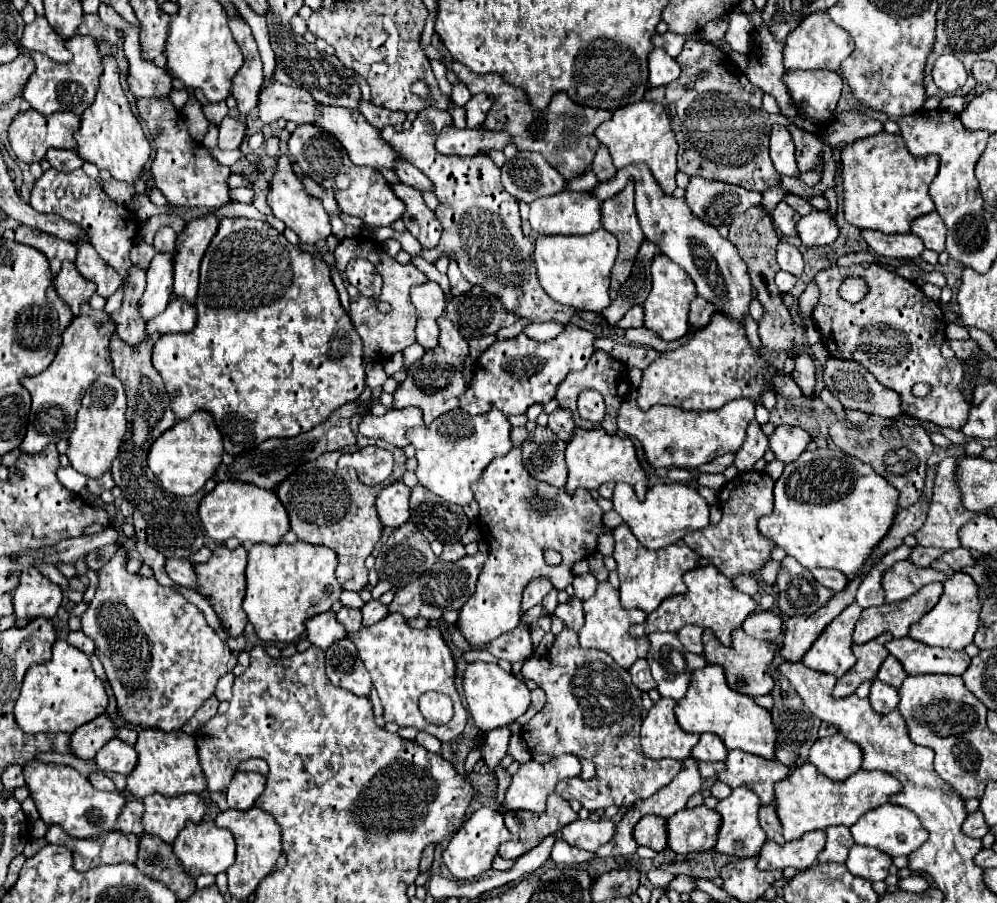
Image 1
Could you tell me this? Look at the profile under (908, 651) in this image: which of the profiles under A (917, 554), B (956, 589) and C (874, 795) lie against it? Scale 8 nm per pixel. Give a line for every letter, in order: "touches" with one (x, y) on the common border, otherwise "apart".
A: apart
B: touches (932, 645)
C: apart

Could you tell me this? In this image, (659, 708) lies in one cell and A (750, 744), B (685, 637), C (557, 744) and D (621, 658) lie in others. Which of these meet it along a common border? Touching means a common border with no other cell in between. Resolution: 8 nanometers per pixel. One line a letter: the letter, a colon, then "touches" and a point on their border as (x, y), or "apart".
A: touches (679, 724)
B: apart
C: touches (645, 754)
D: apart

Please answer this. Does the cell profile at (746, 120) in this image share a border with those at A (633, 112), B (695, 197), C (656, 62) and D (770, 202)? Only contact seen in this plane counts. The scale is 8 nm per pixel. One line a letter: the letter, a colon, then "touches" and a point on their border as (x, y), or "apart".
A: touches (670, 126)
B: touches (726, 182)
C: touches (673, 80)
D: touches (778, 186)

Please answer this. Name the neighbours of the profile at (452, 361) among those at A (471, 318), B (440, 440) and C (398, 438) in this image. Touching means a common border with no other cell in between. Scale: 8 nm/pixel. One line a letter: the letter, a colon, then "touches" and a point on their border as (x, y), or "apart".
A: touches (456, 326)
B: touches (440, 415)
C: touches (416, 408)

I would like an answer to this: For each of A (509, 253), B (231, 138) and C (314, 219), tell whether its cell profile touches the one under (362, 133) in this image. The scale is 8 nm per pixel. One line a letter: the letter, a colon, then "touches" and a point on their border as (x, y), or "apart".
A: touches (389, 144)
B: apart
C: apart

